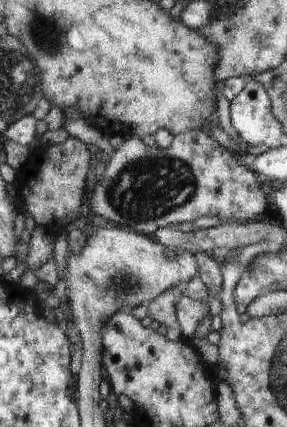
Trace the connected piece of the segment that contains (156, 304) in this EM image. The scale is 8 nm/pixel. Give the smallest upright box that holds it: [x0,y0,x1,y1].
[148,286,183,341]

